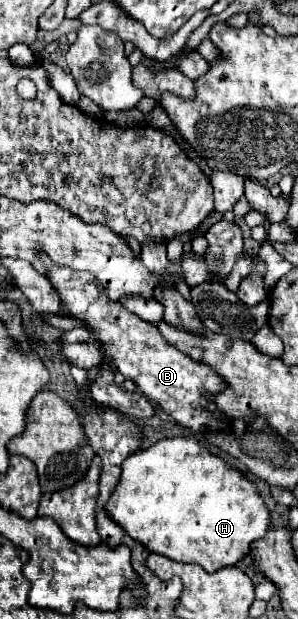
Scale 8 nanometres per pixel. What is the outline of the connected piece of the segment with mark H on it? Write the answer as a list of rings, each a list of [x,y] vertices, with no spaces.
[[[163,438],[147,450],[133,452],[121,466],[121,478],[113,490],[105,512],[131,538],[139,540],[151,552],[177,562],[199,564],[207,572],[237,564],[245,558],[249,544],[265,536],[269,528],[269,512],[251,480],[213,456],[195,438]]]

